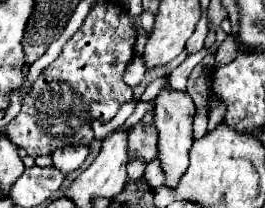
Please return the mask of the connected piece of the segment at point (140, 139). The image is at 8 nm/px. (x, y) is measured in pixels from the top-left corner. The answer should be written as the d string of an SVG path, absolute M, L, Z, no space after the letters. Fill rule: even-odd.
M137 122L127 130L127 150L129 160L155 160L155 144L157 144L157 128L155 124Z

